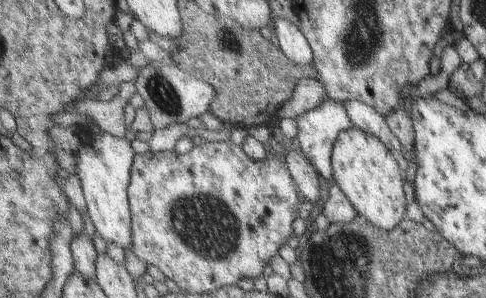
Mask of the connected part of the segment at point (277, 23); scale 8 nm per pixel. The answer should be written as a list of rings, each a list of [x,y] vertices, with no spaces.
[[[277,16],[271,28],[278,38],[281,49],[289,59],[300,65],[311,62],[312,47],[300,26],[294,25],[285,17]]]

